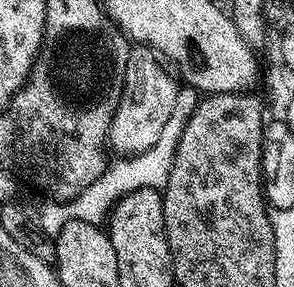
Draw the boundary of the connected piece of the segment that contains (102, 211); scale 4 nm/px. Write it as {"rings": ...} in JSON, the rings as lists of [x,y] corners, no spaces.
{"rings":[[[188,86],[182,87],[177,94],[175,110],[171,114],[171,118],[167,118],[167,126],[163,126],[163,134],[159,134],[159,142],[155,142],[155,146],[151,146],[151,150],[143,150],[137,156],[118,159],[118,164],[110,163],[106,167],[105,173],[91,186],[87,186],[87,190],[83,190],[83,194],[79,194],[73,200],[45,202],[49,204],[45,204],[41,208],[41,220],[39,219],[41,231],[56,238],[61,225],[69,220],[82,220],[98,226],[104,225],[108,221],[110,212],[117,205],[117,201],[122,200],[127,194],[140,188],[164,189],[167,178],[171,174],[171,162],[175,158],[177,140],[181,137],[181,131],[187,118],[197,107],[198,99],[196,91]]]}

